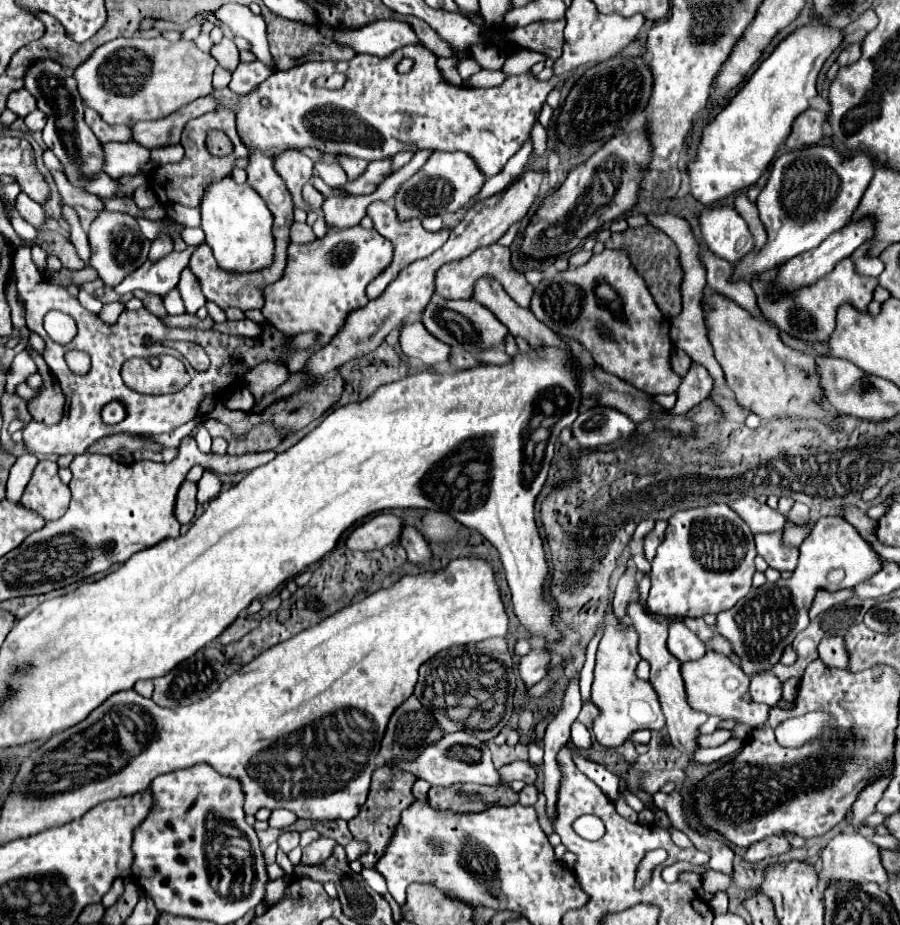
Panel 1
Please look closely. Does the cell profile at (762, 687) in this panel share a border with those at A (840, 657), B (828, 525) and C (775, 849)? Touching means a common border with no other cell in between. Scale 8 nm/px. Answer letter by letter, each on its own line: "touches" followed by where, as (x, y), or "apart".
A: apart
B: touches (761, 672)
C: apart

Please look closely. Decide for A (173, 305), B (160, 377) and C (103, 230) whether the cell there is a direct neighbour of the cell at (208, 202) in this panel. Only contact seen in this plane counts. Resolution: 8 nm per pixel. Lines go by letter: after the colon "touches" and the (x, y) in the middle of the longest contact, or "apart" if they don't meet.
A: apart
B: apart
C: apart

